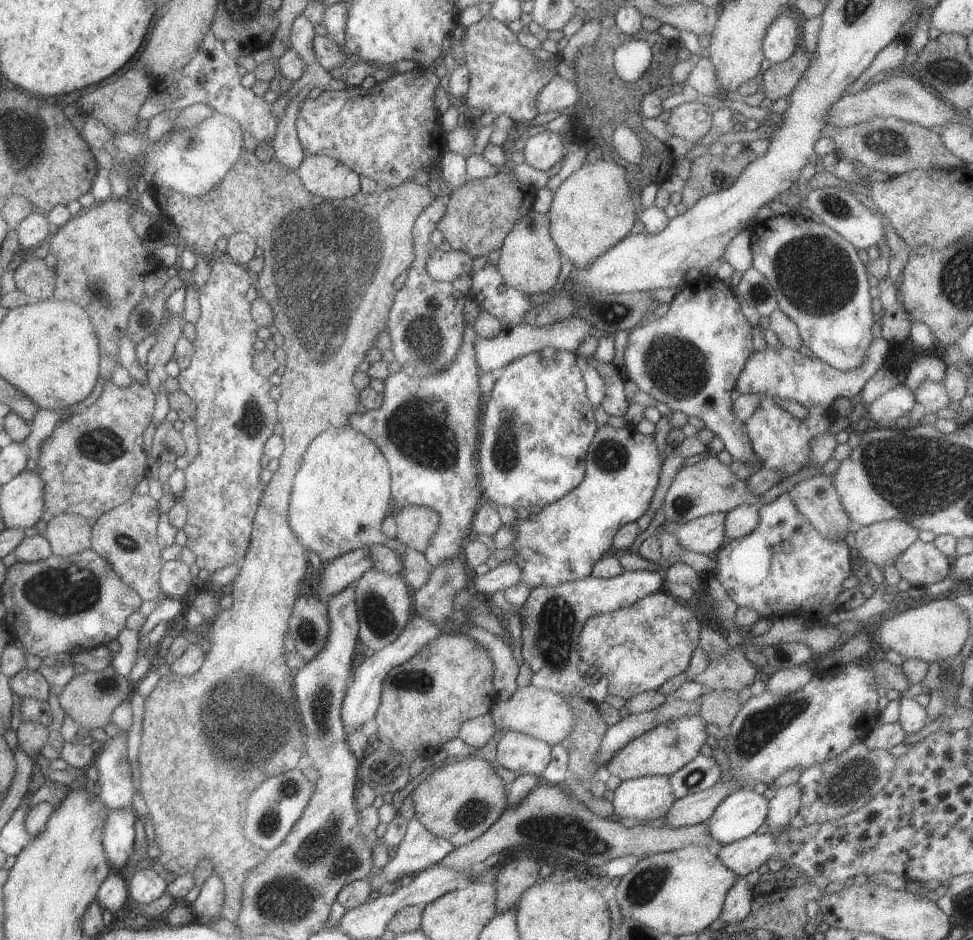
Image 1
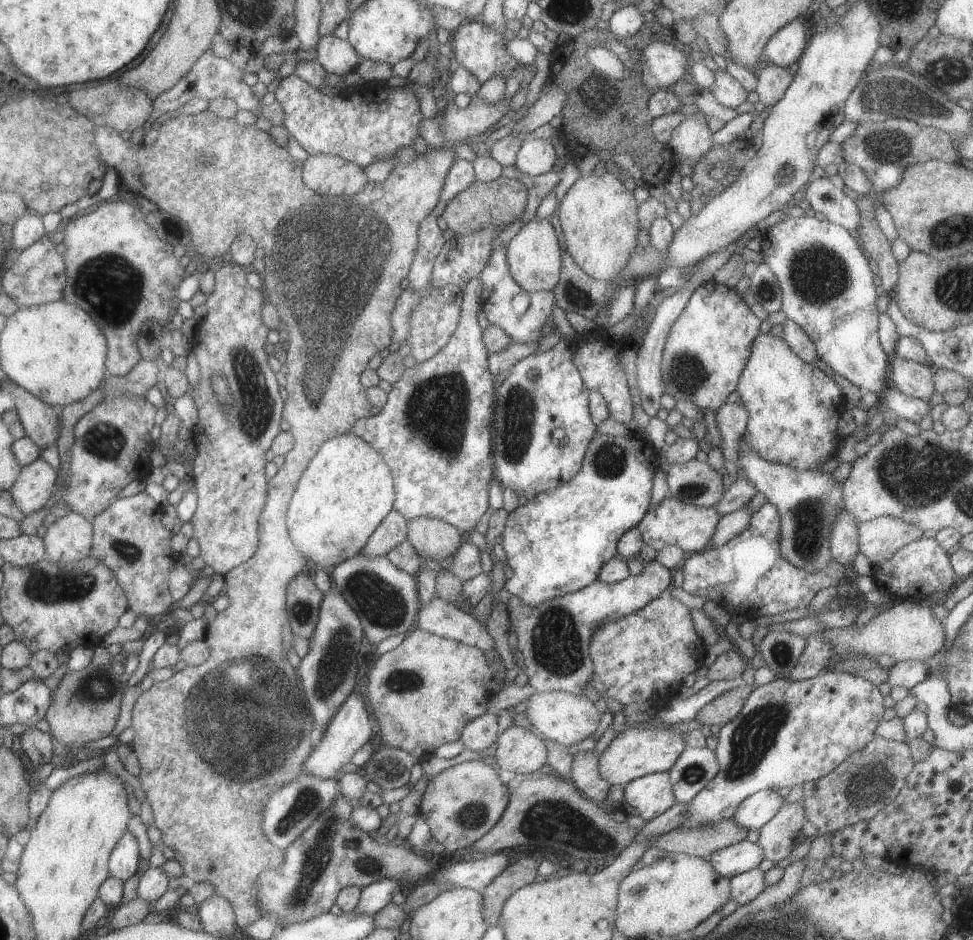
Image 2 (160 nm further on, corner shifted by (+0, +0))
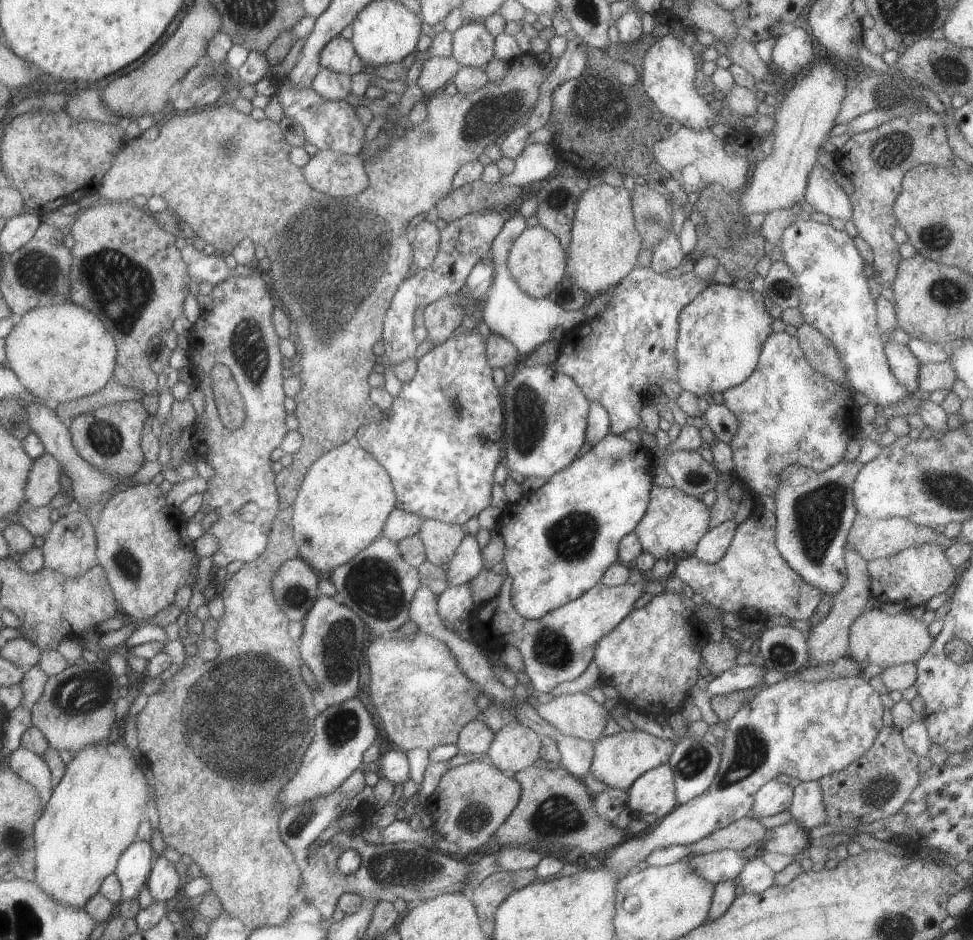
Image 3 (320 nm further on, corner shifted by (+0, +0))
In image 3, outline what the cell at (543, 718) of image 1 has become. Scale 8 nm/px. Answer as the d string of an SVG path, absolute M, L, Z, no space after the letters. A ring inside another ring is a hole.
M583 691L553 697L550 702L533 701L537 714L563 736L594 743L606 727L608 710Z

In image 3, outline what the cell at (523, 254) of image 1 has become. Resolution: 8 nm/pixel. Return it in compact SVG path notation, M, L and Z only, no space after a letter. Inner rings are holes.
M537 224L518 234L509 249L506 265L520 291L534 299L546 297L566 274L566 250L559 239Z

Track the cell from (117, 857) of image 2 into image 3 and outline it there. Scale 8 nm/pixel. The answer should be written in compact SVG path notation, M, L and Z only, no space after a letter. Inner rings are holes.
M135 840L121 853L114 870L120 882L121 901L137 898L149 876L153 858L154 852L145 841Z

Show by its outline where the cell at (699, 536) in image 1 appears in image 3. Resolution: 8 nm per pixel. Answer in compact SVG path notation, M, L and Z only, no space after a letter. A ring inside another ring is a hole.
M653 484L650 490L645 514L636 524L633 532L639 539L642 550L654 559L672 559L690 557L696 549L696 542L708 530L710 509L701 499L682 493L678 488Z

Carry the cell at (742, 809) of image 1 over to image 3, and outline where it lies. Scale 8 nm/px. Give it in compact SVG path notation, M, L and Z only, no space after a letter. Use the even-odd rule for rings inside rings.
M772 778L754 794L751 811L762 817L779 814L790 808L793 791L787 780Z

